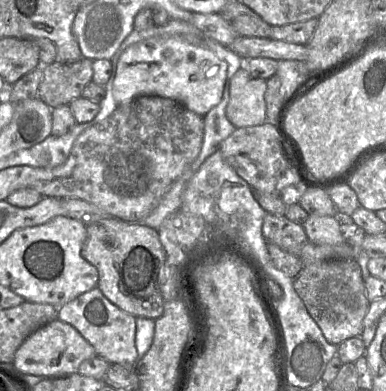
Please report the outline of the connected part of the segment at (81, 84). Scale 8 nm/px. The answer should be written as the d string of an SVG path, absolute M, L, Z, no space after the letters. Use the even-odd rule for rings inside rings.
M82 58L69 64L53 62L42 66L36 97L51 109L69 105L74 99L82 97L84 88L92 82L92 62Z

